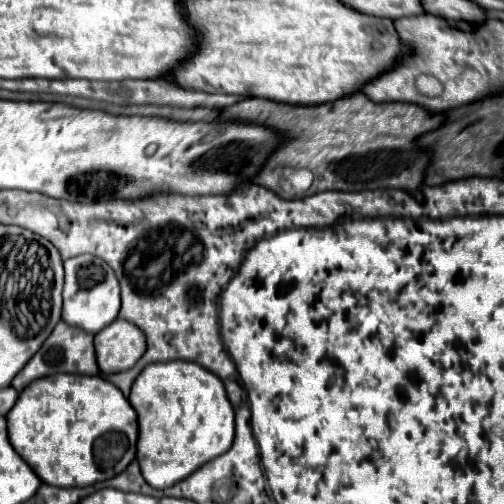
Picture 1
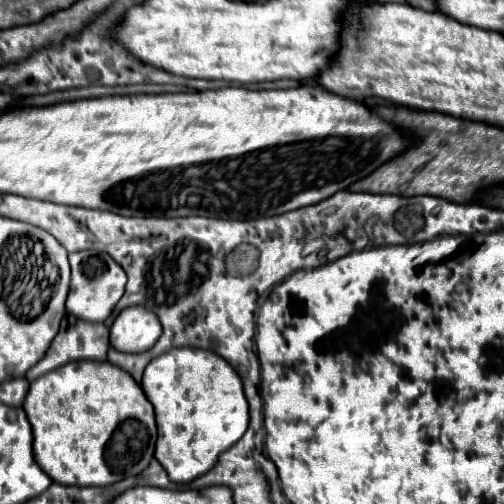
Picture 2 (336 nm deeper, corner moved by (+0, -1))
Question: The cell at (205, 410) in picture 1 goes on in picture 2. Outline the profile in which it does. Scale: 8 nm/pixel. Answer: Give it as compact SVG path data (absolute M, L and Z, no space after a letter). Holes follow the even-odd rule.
M173 347L147 365L141 385L145 395L153 403L157 417L159 437L155 445L155 459L165 467L169 479L175 483L189 483L207 473L217 463L219 455L235 445L247 431L249 405L243 395L243 383L235 369L213 351L195 347Z

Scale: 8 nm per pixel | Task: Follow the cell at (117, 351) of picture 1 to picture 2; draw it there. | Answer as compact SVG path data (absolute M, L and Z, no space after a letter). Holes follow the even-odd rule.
M131 305L119 313L115 323L111 325L111 345L117 351L125 353L141 353L155 345L161 337L159 317L141 307Z

